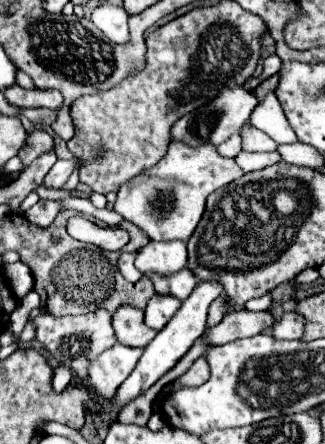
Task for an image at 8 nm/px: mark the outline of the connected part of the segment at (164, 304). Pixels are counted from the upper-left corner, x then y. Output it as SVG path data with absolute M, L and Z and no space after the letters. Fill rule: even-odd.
M154 294L144 310L144 324L148 324L148 328L160 332L168 324L168 320L178 312L178 308L180 308L180 302L176 298Z

